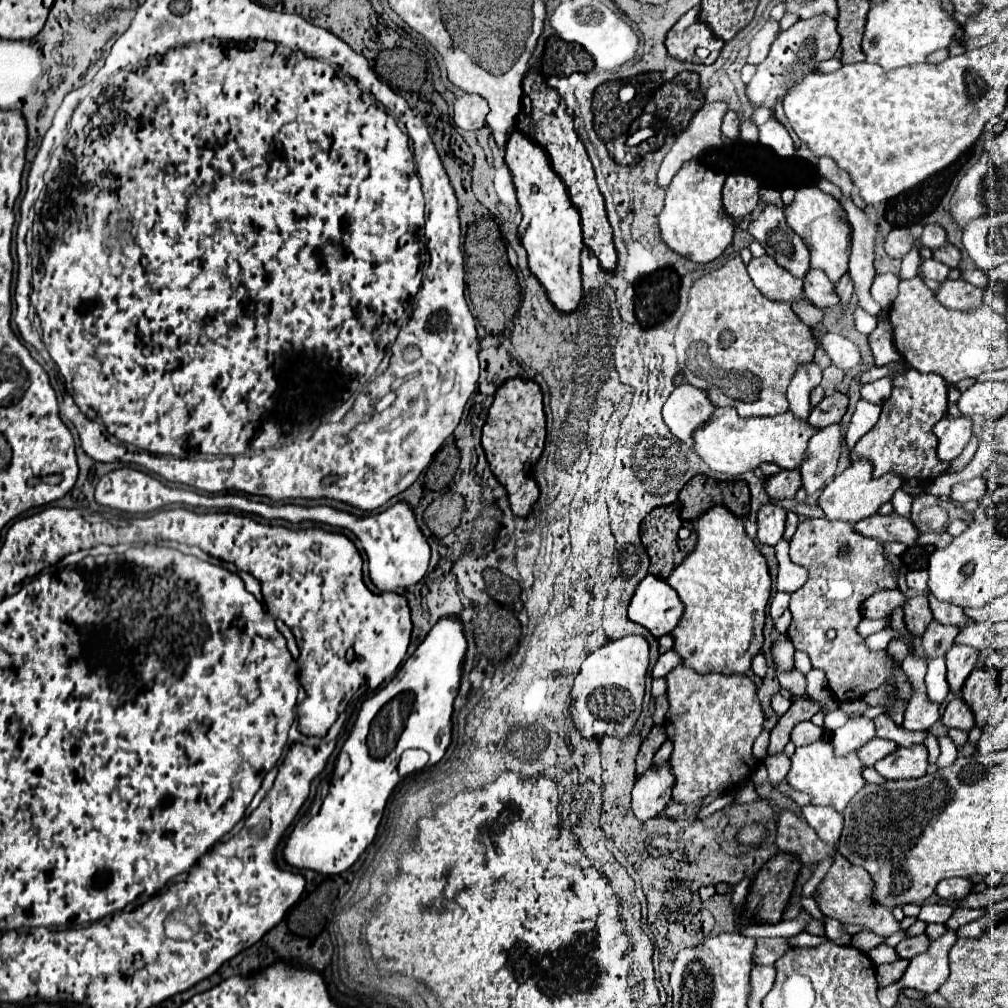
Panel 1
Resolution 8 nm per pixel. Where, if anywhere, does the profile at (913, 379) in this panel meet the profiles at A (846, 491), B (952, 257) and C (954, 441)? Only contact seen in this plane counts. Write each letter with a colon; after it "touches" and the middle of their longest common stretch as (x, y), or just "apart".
A: touches (882, 474)
B: apart
C: touches (937, 440)

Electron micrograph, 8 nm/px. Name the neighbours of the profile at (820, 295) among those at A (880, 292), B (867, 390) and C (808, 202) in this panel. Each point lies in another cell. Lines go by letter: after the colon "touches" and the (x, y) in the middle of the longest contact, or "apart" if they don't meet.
A: apart
B: apart
C: touches (824, 273)

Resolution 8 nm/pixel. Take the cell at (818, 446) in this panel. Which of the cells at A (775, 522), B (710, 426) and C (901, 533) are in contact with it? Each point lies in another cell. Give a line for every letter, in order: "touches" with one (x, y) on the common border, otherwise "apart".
A: apart
B: touches (804, 458)
C: apart

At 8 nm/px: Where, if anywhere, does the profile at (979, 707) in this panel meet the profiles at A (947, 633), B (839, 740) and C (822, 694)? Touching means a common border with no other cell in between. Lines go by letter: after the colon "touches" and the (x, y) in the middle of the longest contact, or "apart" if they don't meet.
A: apart
B: apart
C: apart

